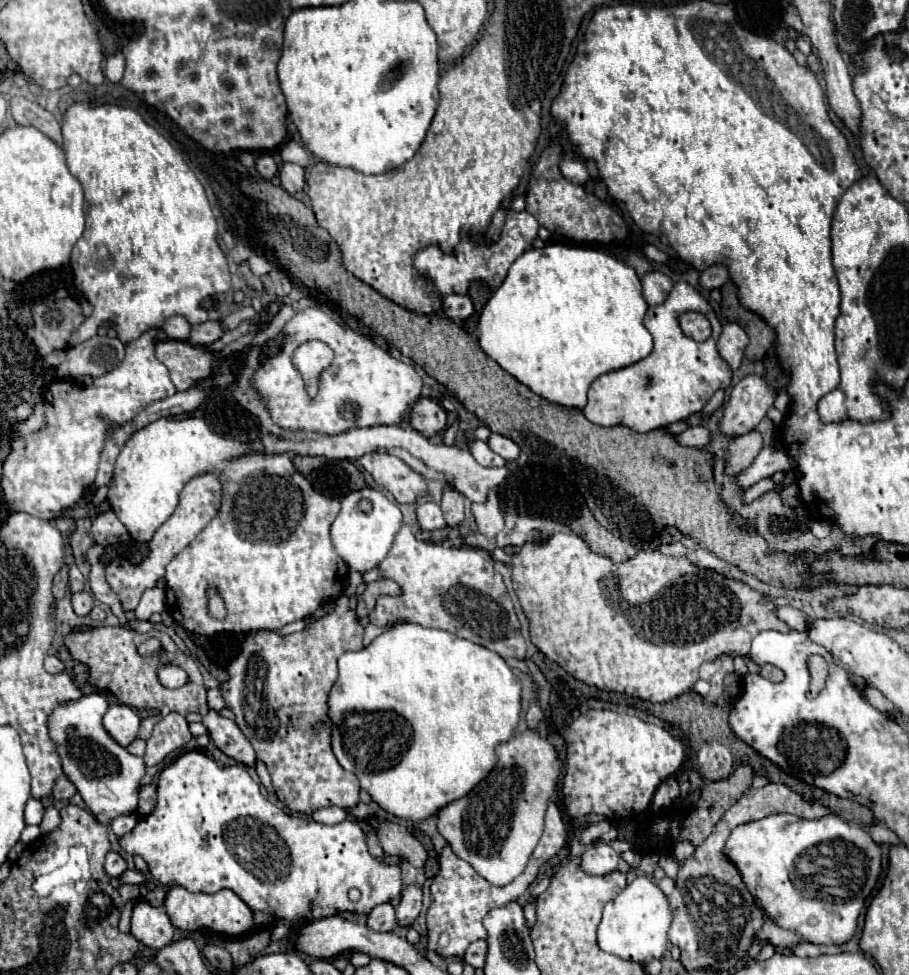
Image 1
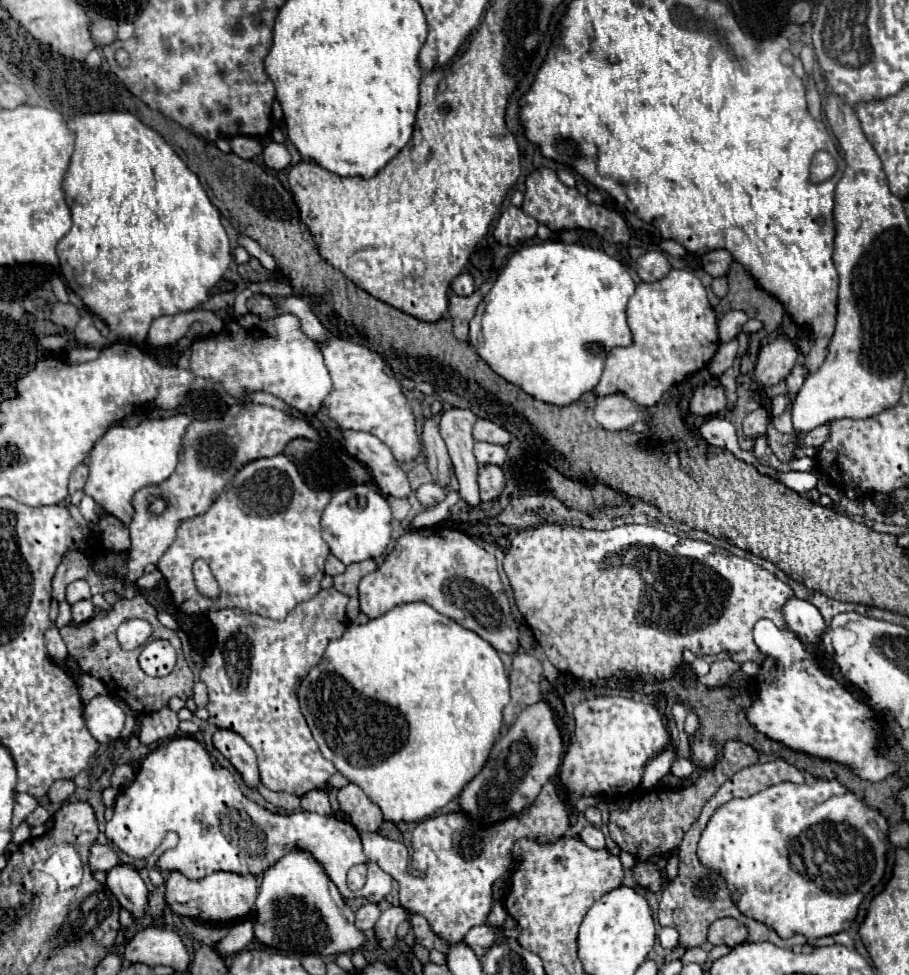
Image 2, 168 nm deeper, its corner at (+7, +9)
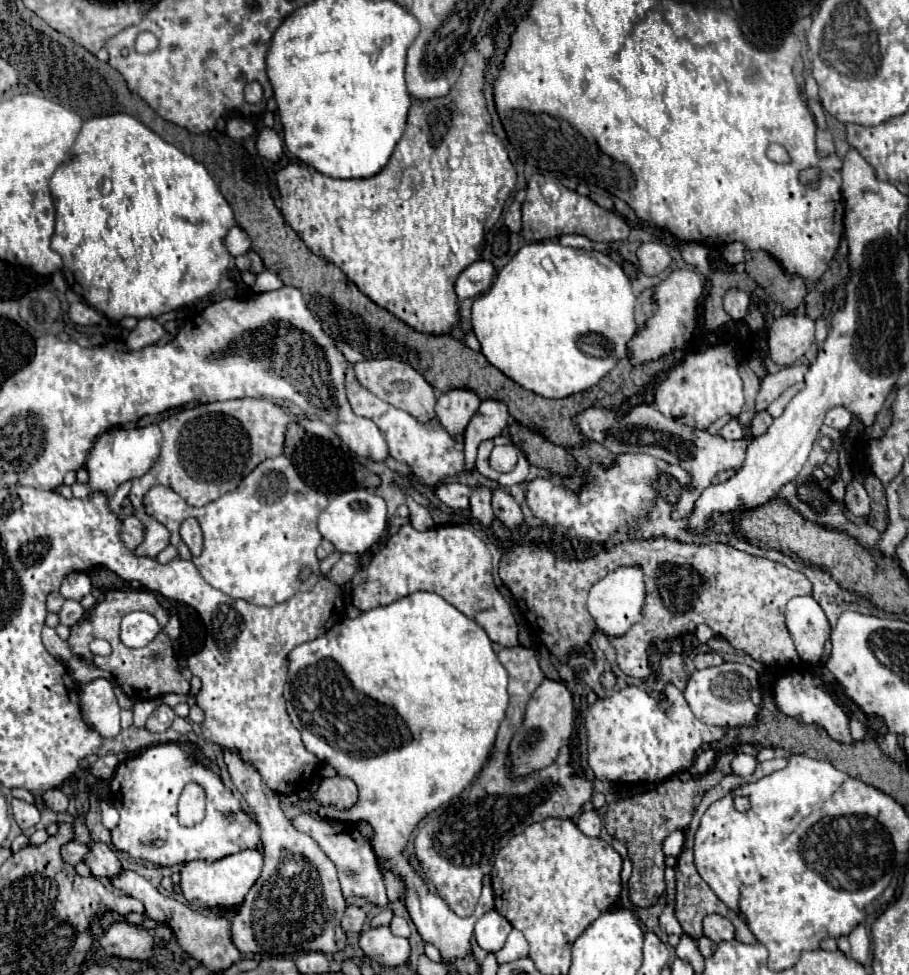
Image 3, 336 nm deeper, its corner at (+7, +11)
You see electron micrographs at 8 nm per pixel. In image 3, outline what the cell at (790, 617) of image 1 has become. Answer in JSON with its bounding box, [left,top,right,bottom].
[786,597,830,665]

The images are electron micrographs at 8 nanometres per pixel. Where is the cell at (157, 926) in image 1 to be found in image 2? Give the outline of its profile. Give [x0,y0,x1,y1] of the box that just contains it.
[106,865,148,917]

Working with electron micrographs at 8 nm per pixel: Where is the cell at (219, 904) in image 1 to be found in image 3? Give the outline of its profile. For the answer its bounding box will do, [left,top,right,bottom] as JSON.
[180,851,262,907]

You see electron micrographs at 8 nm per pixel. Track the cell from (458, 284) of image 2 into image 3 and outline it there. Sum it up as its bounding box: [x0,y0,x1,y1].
[456,261,494,299]

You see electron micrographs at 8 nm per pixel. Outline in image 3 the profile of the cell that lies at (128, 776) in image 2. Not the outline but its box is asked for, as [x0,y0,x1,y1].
[90,755,120,781]

